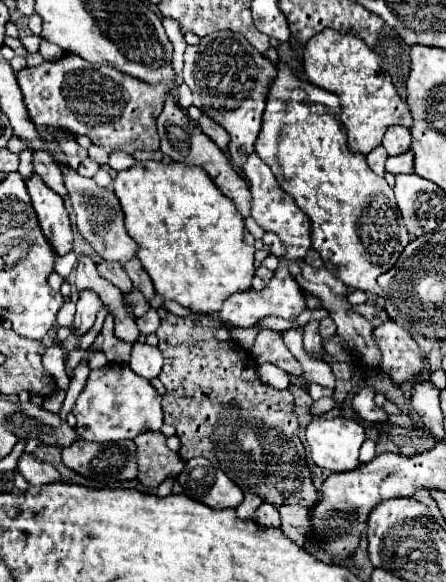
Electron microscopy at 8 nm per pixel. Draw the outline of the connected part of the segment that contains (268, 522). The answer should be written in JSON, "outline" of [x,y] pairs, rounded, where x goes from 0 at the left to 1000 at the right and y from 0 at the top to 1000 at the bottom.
{"outline":[[[587,864],[570,885],[570,895],[587,905],[628,905],[628,881],[614,875],[614,868]]]}

